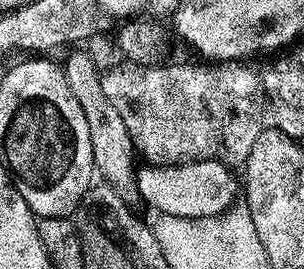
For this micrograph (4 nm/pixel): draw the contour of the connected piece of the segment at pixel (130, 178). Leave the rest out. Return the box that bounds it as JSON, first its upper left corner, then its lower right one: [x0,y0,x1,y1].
[61,49,137,193]

